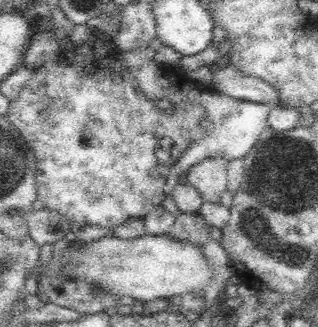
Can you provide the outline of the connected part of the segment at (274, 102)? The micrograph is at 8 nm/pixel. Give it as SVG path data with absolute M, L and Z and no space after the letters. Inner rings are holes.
M220 67L220 71L214 71L214 83L216 91L222 95L230 95L240 101L252 101L252 103L264 103L270 105L270 109L280 105L280 93L274 85L260 77L244 75L234 67Z

